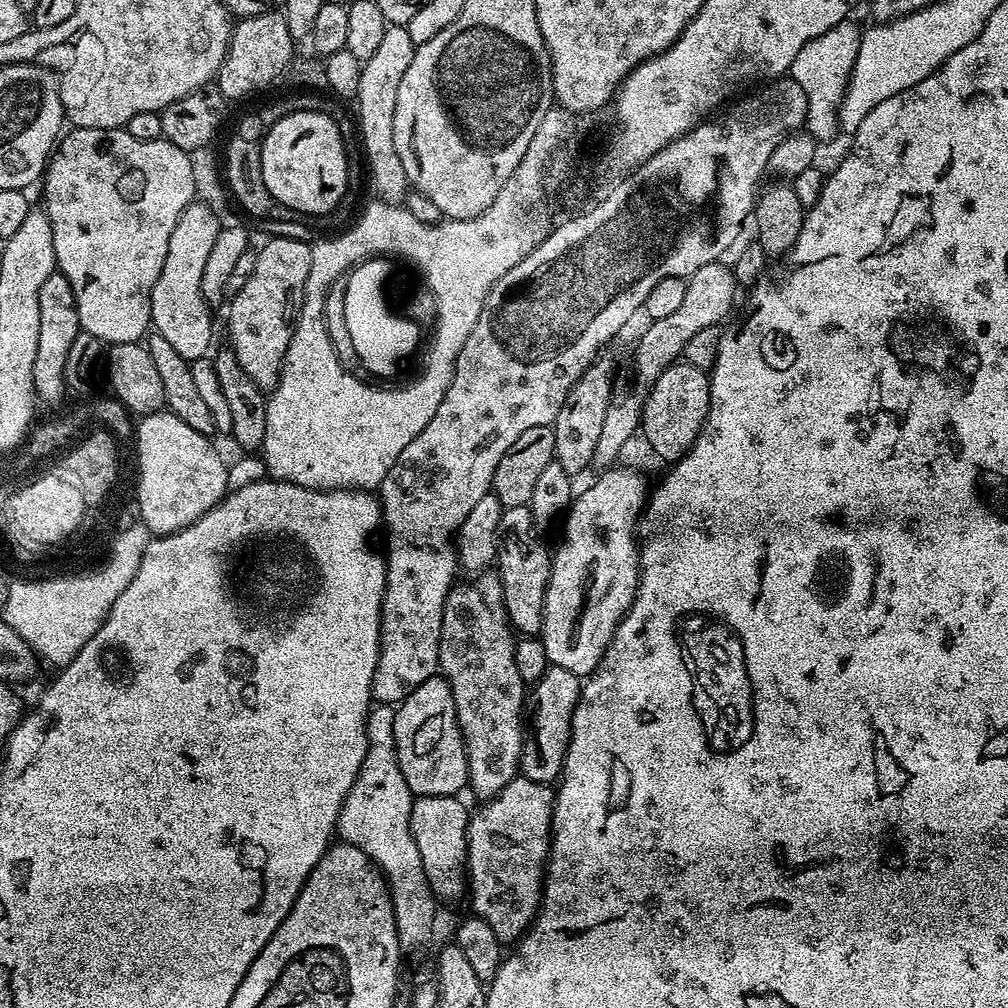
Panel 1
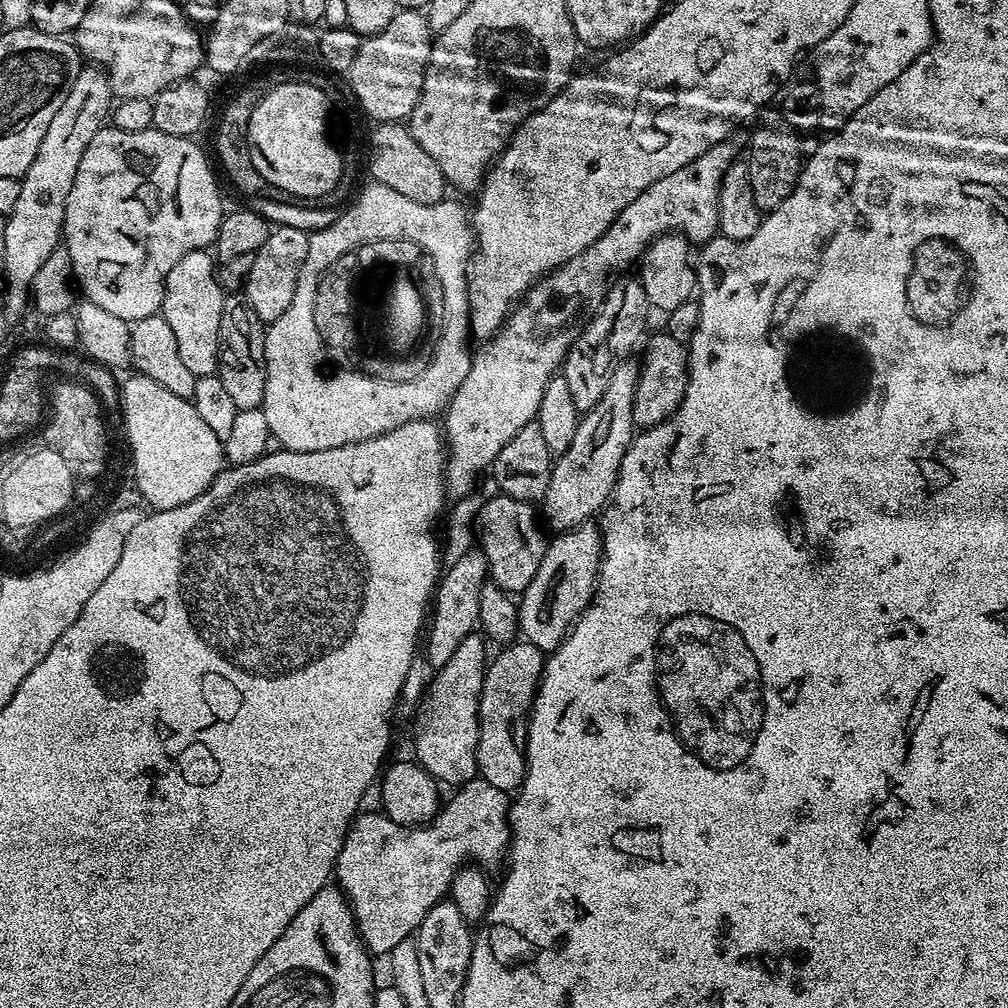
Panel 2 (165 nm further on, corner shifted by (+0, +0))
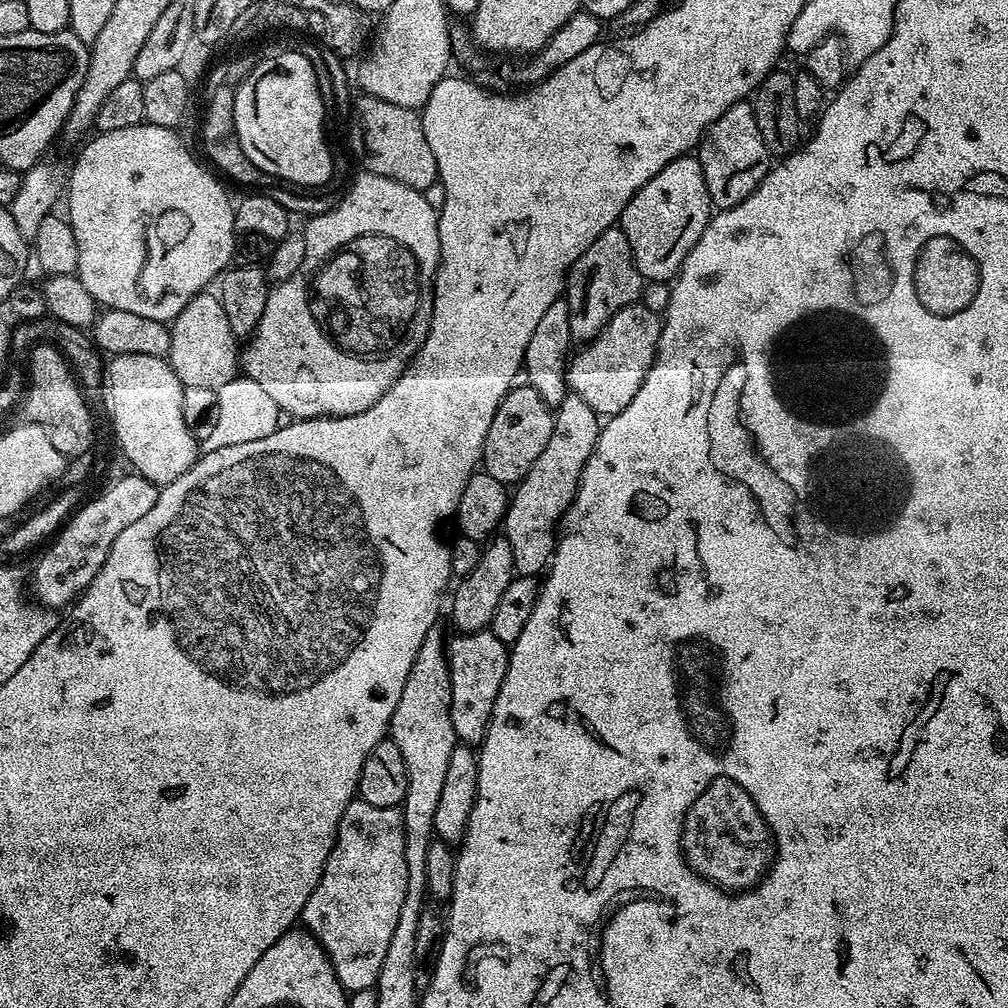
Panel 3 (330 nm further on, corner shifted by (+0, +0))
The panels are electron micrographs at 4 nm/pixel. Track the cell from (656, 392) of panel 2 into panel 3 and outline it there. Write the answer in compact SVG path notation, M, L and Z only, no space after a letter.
M641 302L628 304L618 310L595 340L585 343L581 347L584 349L569 359L569 389L601 418L622 414L622 410L634 402L634 396L638 394L646 374L656 360L661 323L661 313L648 310Z

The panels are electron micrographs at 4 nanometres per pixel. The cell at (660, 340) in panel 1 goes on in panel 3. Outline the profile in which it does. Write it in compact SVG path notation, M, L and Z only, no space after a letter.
M569 394L555 409L554 430L550 434L550 442L546 442L546 450L542 450L542 454L538 454L534 466L530 466L527 474L520 480L519 484L515 485L510 496L508 513L502 521L502 532L512 547L514 566L519 575L539 577L551 564L552 554L556 550L558 539L557 525L563 521L565 510L576 499L576 489L580 487L580 475L586 466L586 458L590 458L590 454L596 448L601 427L601 417L597 416L586 402L582 402L574 394Z

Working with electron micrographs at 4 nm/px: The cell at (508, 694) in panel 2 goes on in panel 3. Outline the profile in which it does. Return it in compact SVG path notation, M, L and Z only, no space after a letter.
M491 630L456 634L448 644L450 666L450 722L454 722L457 741L469 746L479 746L492 716L492 707L498 698L502 678L508 669L509 645L504 644Z

